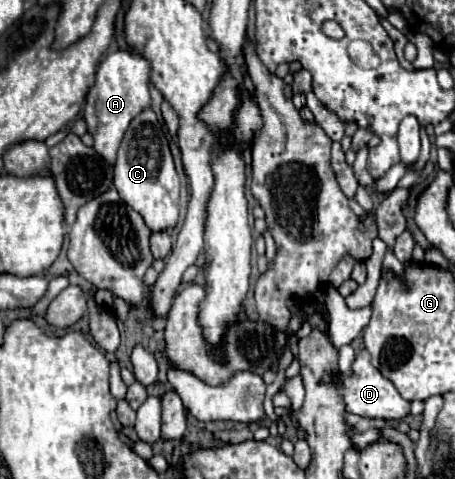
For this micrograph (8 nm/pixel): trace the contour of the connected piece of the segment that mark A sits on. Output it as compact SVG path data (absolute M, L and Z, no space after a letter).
M132 51L110 53L98 67L96 83L90 87L84 105L84 121L88 125L88 133L94 137L94 149L114 165L118 145L130 125L130 121L150 105L150 65L144 57Z

